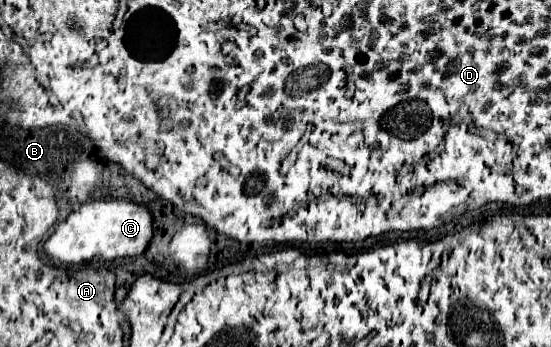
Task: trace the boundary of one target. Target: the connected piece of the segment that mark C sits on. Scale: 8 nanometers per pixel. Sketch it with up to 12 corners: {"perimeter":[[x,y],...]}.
{"perimeter":[[127,200],[83,204],[45,242],[57,264],[139,256],[153,214]]}

